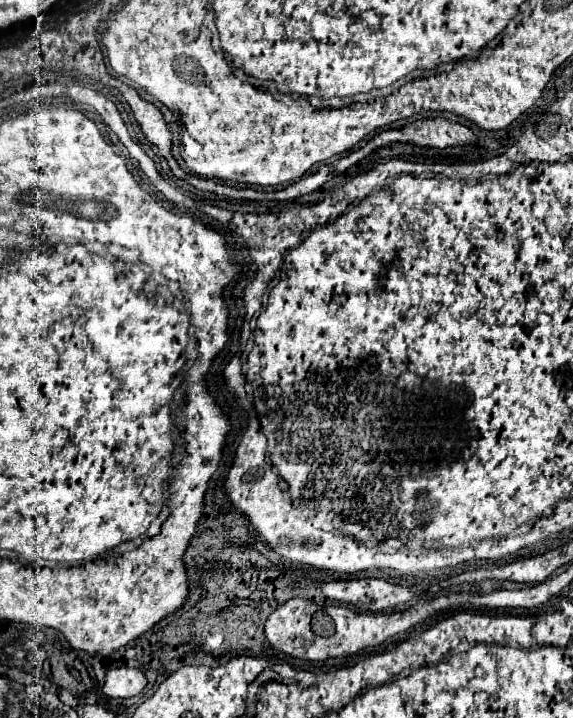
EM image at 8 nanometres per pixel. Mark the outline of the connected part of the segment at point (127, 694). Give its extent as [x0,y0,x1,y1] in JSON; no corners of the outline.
[103,666,147,698]

